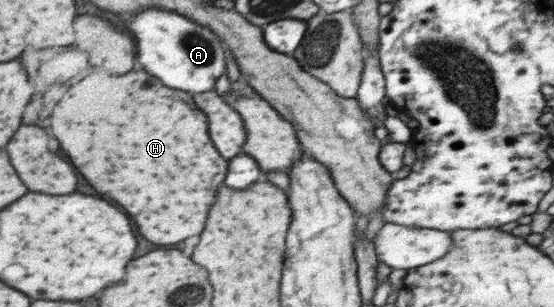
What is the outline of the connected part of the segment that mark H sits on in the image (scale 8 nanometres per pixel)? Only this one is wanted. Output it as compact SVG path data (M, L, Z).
M144 70L120 78L96 72L64 94L50 116L50 128L80 174L96 192L116 200L146 240L154 244L178 244L204 230L208 210L216 202L216 190L226 176L228 162L212 146L206 118L190 94L164 86Z

